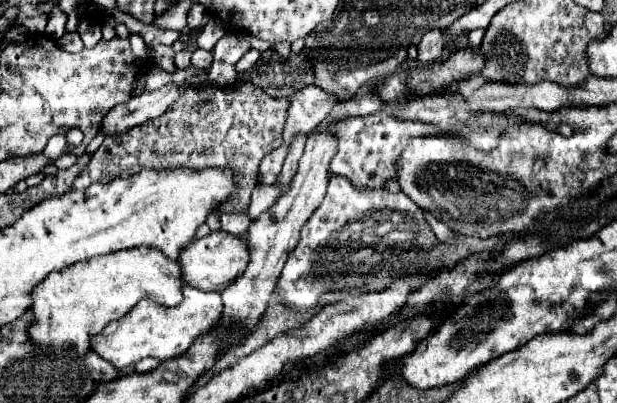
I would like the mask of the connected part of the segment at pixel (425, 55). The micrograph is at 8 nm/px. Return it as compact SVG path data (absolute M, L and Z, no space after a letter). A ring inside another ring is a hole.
M439 29L429 31L427 35L423 35L421 43L417 45L417 49L419 49L417 61L419 61L423 67L425 67L425 65L433 65L435 61L441 59L441 55L443 55L443 45L445 45L443 31L439 31Z

